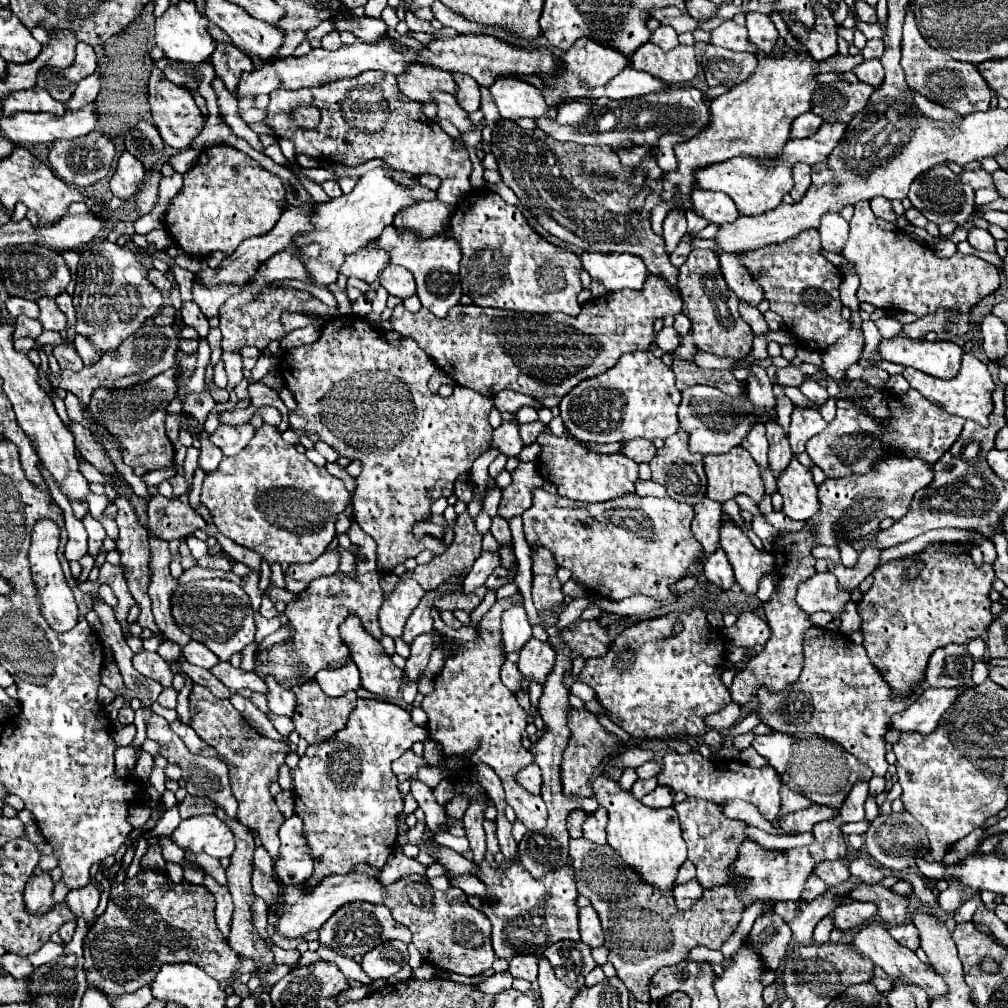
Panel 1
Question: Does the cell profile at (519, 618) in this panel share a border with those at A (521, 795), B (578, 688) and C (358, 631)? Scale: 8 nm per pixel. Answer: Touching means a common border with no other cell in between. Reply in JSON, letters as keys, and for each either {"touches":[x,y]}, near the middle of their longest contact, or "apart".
{"A":{"touches":[500,621]},"B":"apart","C":"apart"}

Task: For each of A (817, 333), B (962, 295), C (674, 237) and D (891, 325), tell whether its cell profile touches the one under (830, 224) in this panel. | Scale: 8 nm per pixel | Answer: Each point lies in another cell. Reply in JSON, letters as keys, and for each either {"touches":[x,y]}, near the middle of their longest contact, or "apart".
{"A":{"touches":[819,239]},"B":{"touches":[846,237]},"C":"apart","D":"apart"}

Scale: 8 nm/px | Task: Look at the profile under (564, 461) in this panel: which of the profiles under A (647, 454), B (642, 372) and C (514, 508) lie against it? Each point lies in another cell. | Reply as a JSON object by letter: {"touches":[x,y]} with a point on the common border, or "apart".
{"A":{"touches":[630,458]},"B":{"touches":[577,440]},"C":{"touches":[539,472]}}

